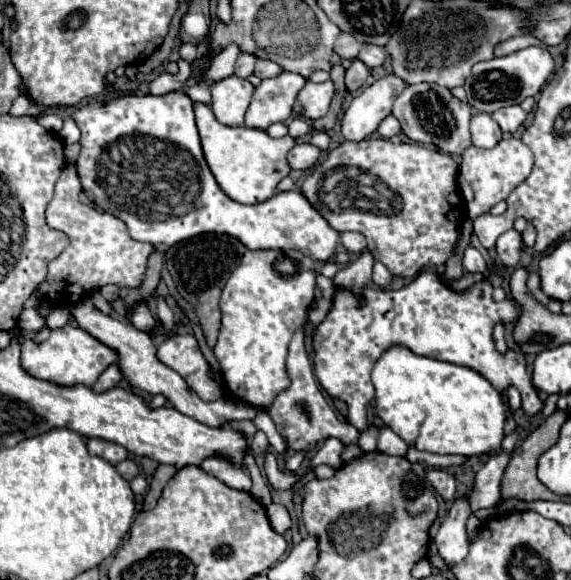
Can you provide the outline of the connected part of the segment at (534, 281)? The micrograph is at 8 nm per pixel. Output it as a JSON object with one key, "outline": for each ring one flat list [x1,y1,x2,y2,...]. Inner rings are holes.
{"outline":[[530,273,530,277,528,277,528,289,530,289,530,293,542,303,542,305,546,305,550,299,546,297,546,293,542,291,542,285,540,285,540,275,538,273]]}

